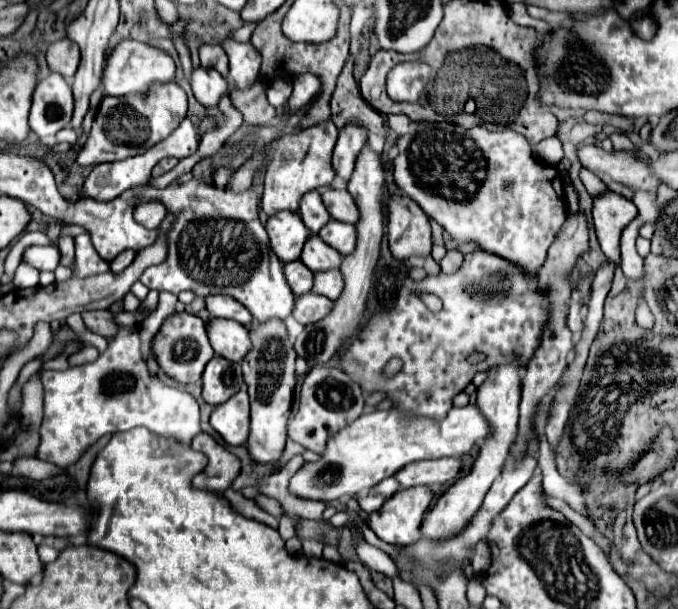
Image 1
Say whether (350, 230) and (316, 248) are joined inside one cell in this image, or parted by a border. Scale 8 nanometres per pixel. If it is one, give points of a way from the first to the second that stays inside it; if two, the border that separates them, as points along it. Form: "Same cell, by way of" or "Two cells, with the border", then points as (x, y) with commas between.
Two cells, with the border (318, 234), (324, 243), (336, 249), (343, 256)

